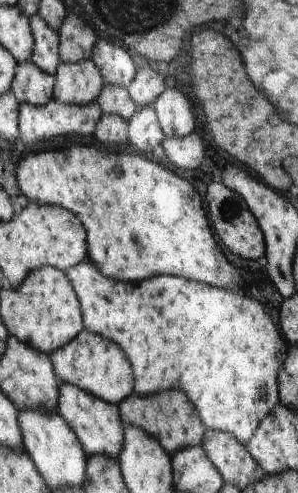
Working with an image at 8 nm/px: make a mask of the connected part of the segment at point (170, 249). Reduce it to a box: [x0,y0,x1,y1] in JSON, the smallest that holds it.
[17,144,260,287]

